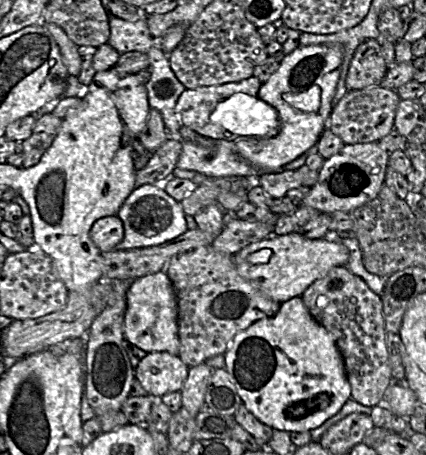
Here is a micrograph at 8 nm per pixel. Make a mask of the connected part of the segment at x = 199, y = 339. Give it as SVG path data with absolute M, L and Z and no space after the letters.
M211 245L201 246L174 256L164 270L172 282L177 299L178 356L189 368L225 354L240 331L279 311L281 303L242 277L231 256L216 251Z

